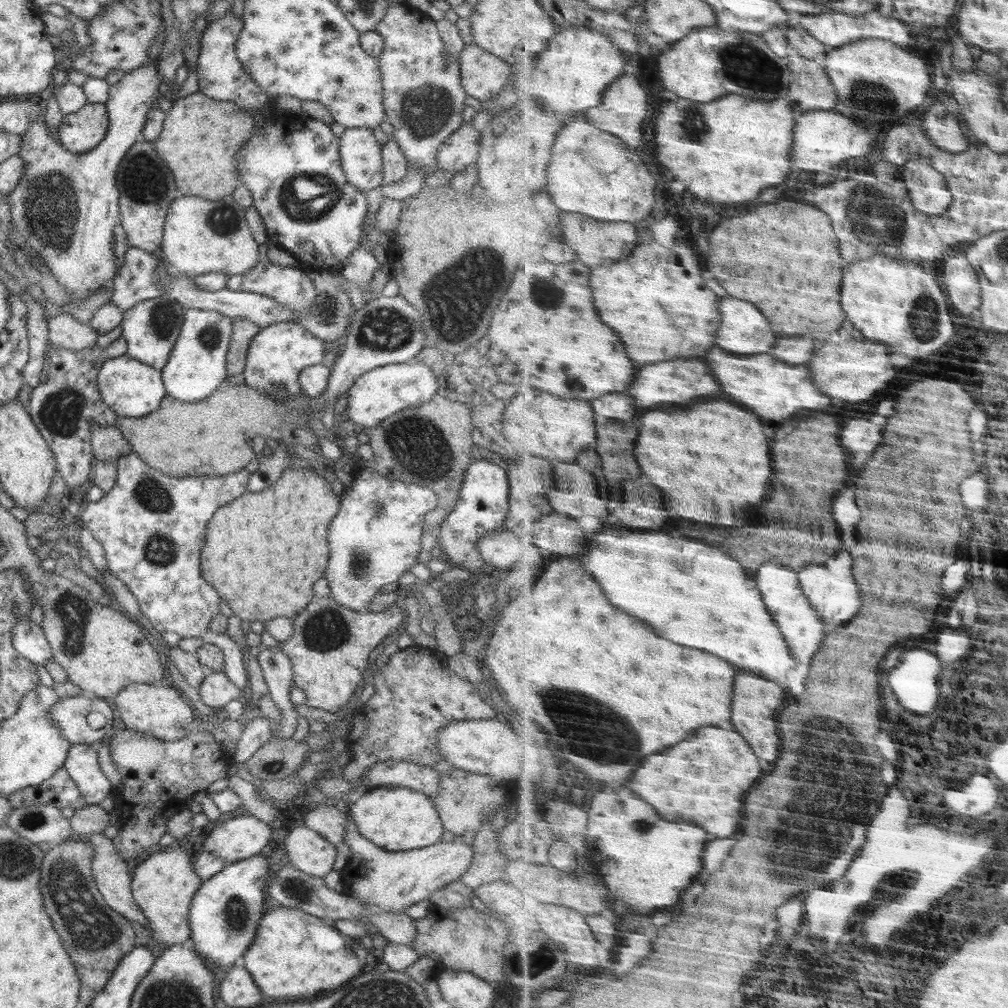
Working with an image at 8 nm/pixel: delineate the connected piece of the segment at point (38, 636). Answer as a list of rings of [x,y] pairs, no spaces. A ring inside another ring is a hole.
[[[18,622],[13,629],[14,649],[28,661],[44,666],[52,658],[52,648],[40,626],[32,622]]]

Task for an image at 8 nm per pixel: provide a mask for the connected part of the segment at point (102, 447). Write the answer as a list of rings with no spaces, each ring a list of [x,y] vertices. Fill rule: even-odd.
[[[115,425],[92,427],[91,447],[94,461],[116,461],[120,456],[132,451],[131,444],[123,437]]]

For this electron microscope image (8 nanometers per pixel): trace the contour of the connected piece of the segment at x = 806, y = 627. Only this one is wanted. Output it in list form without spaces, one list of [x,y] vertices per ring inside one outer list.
[[[766,564],[764,568],[758,570],[756,575],[756,584],[764,596],[764,602],[770,610],[770,614],[773,614],[774,621],[778,624],[780,632],[784,634],[792,655],[798,658],[798,666],[786,676],[786,687],[792,692],[795,697],[801,696],[804,691],[803,681],[808,677],[810,669],[809,665],[814,656],[818,654],[818,648],[822,648],[822,642],[826,638],[824,634],[824,622],[820,618],[820,614],[812,608],[808,596],[802,592],[802,586],[800,586],[800,576],[798,572],[794,572],[792,568],[782,568],[782,564]]]

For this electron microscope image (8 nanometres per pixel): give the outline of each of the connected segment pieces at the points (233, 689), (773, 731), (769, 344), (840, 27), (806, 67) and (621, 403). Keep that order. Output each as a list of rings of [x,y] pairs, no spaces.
[[[223,672],[205,676],[199,690],[202,702],[216,711],[241,696],[240,689]]]
[[[743,670],[744,674],[738,676],[735,682],[736,700],[734,700],[734,724],[736,730],[742,732],[742,736],[750,741],[752,748],[762,756],[764,760],[778,760],[780,750],[782,750],[782,737],[776,712],[782,702],[782,694],[786,694],[778,681],[768,680],[762,676],[756,676],[752,671]]]
[[[724,298],[720,304],[724,322],[717,345],[739,355],[768,353],[780,340],[762,310],[740,298]]]
[[[830,12],[828,14],[816,14],[806,16],[802,14],[800,24],[803,25],[806,30],[810,31],[812,36],[818,38],[827,44],[830,49],[837,49],[838,47],[844,47],[847,44],[858,42],[858,40],[864,40],[864,38],[886,38],[886,40],[894,40],[896,44],[902,44],[902,46],[910,46],[912,44],[912,32],[910,28],[898,20],[899,16],[886,16],[882,12],[874,12],[872,14],[866,14],[865,16],[852,16],[847,12]]]
[[[793,51],[789,56],[790,68],[797,74],[788,98],[798,115],[818,110],[837,110],[840,97],[826,67],[815,60]]]
[[[622,392],[606,394],[591,403],[595,410],[598,427],[611,423],[612,420],[630,420],[632,418],[634,400],[628,394],[622,394]]]

